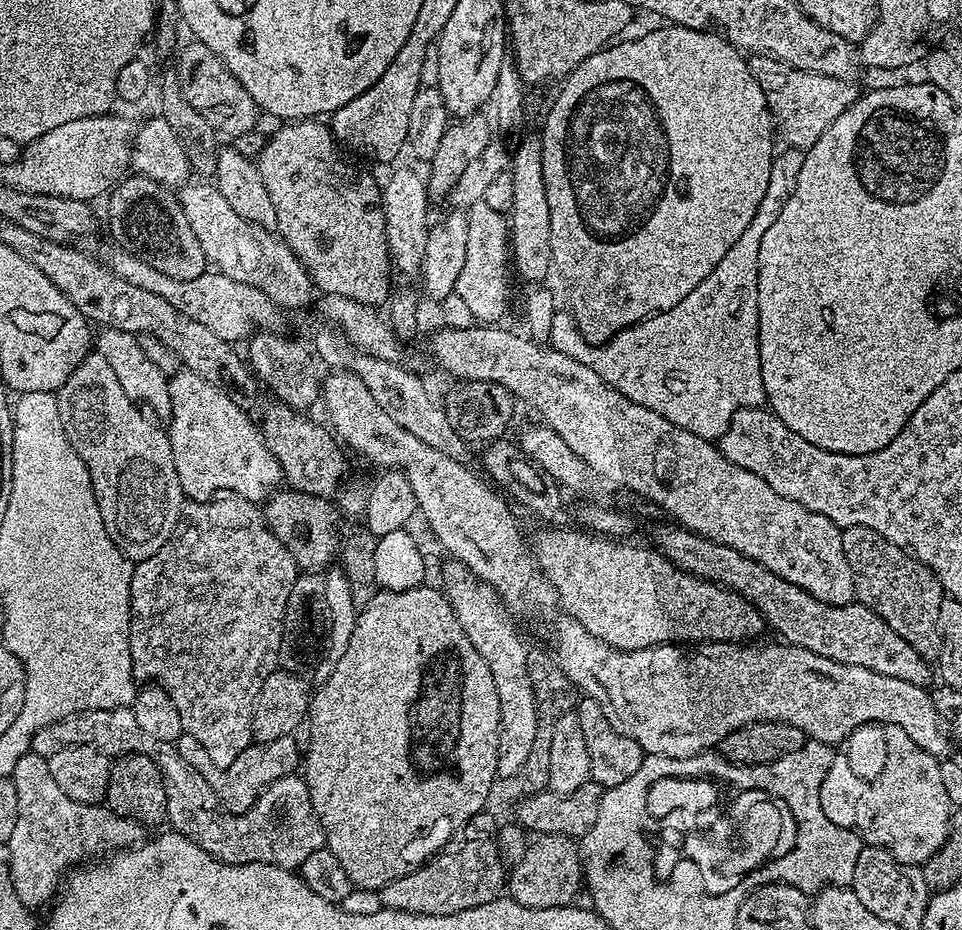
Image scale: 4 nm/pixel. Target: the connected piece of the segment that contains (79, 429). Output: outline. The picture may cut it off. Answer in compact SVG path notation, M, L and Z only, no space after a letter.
M99 354L88 355L76 367L74 374L66 378L55 397L66 438L88 468L98 510L110 538L133 562L154 555L172 537L176 523L180 521L180 510L186 503L184 491L178 482L178 470L174 470L174 454L170 450L167 431L149 419L128 397L126 390L122 390L122 382L118 382L118 374L114 374L106 358Z

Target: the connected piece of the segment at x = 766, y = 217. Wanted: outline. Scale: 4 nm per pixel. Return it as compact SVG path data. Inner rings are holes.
M785 147L783 151L785 157L777 155L773 159L769 185L745 233L734 242L734 246L730 246L730 250L726 250L722 262L706 274L703 282L690 290L682 302L678 302L678 306L649 316L604 344L588 344L576 329L571 311L558 310L554 314L554 322L550 322L550 338L547 341L550 347L574 358L574 362L582 362L582 366L590 366L602 382L618 390L618 394L630 398L630 402L638 402L638 406L646 406L646 410L662 414L662 418L674 426L682 426L682 430L690 430L690 434L698 434L713 442L726 434L739 408L761 407L766 397L762 386L762 362L758 354L758 250L762 246L763 235L770 230L789 198L793 173L802 170L801 149ZM787 159L793 160L791 166Z

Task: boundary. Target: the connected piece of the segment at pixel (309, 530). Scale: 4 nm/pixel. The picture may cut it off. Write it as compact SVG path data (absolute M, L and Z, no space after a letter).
M280 490L271 498L263 501L262 511L268 529L286 546L286 550L296 560L297 569L324 570L333 563L332 560L340 552L339 563L344 573L350 578L352 597L357 609L369 608L375 598L378 587L375 580L376 543L378 537L368 531L367 527L359 526L344 536L340 544L341 513L331 499L323 496L311 496L295 490Z

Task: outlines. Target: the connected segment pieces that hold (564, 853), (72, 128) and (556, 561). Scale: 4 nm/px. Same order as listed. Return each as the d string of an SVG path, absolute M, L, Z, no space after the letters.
M537 835L526 850L526 856L506 876L506 892L514 902L531 908L566 908L582 892L584 866L580 862L577 841L570 836Z
M116 115L74 118L74 122L46 130L21 151L19 160L3 165L2 178L19 192L96 202L125 179L132 163L134 124Z
M552 526L534 543L536 564L548 580L555 599L564 607L563 615L574 619L602 644L623 652L642 650L659 644L683 642L695 646L705 642L752 642L766 628L764 616L746 598L709 580L700 580L683 572L656 551L655 547L639 548L620 544L619 539L599 535L591 530L579 532L573 526Z

